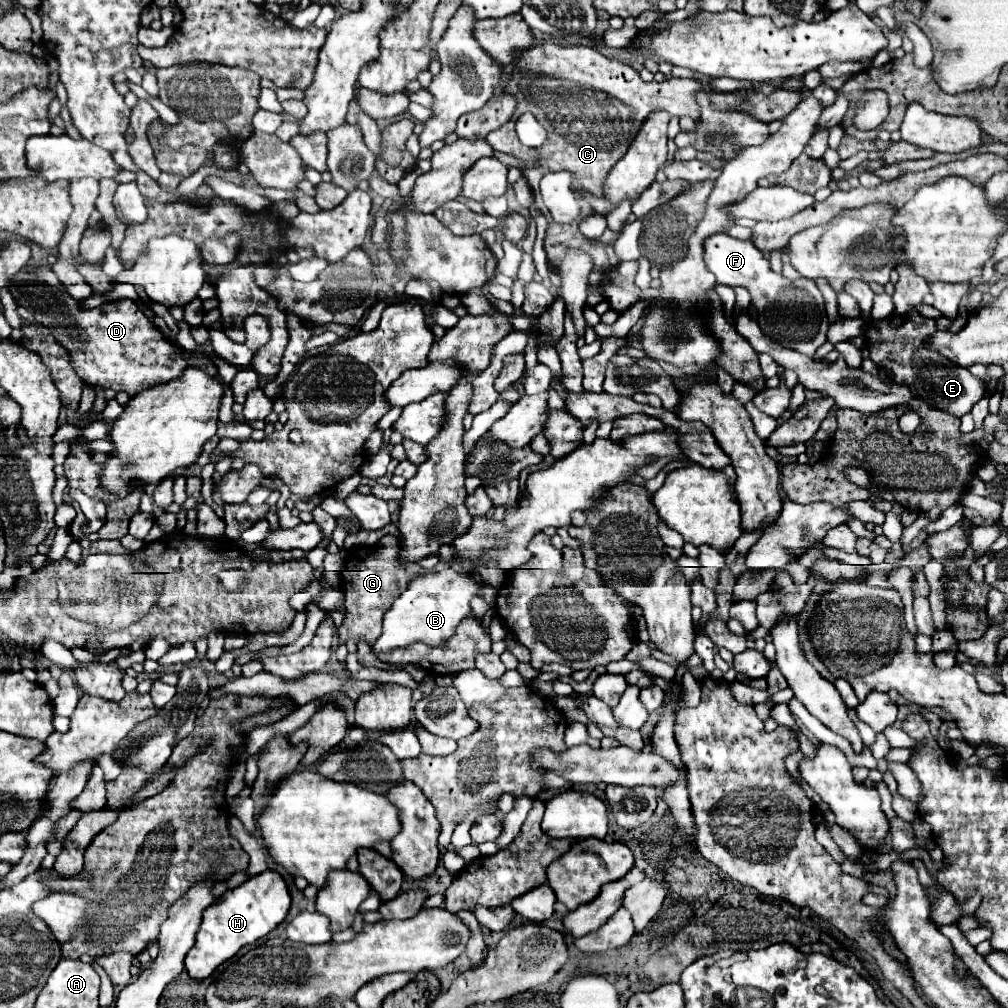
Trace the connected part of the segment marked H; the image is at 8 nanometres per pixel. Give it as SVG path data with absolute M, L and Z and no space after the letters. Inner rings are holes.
M266 870L248 878L244 884L226 890L214 904L204 910L204 918L200 930L196 934L196 942L186 954L186 970L192 978L204 980L208 978L222 962L230 960L242 946L256 942L274 930L288 914L290 894L286 882L278 872Z

